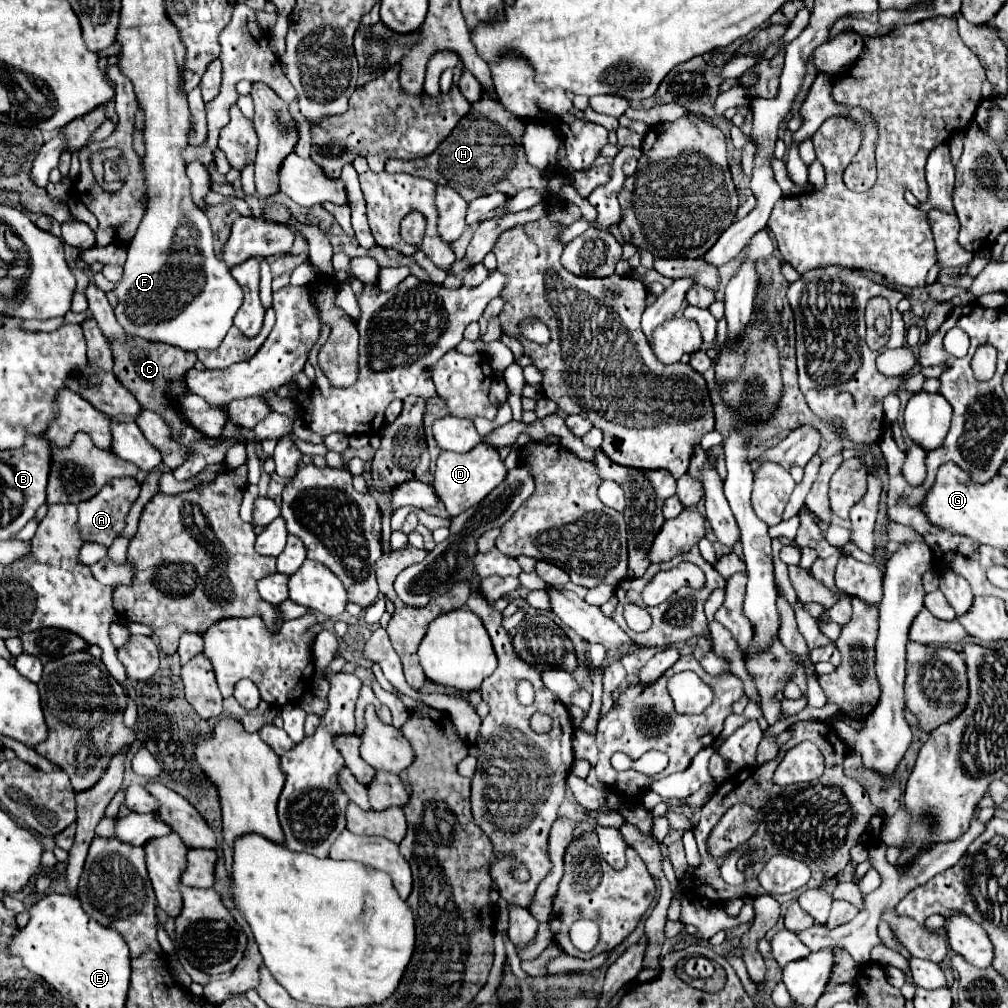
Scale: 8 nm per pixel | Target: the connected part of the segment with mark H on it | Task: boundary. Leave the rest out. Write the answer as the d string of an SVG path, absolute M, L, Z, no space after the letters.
M483 95L479 103L471 105L471 111L467 117L463 117L461 125L427 157L401 161L401 159L389 159L385 163L387 173L411 173L415 177L427 177L435 183L447 183L463 199L471 201L479 195L491 193L491 191L503 191L505 195L515 195L521 189L535 187L547 195L551 203L559 201L557 191L559 187L569 181L563 175L543 175L539 169L531 167L525 159L521 135L525 125L505 111L501 105L491 101L489 95Z

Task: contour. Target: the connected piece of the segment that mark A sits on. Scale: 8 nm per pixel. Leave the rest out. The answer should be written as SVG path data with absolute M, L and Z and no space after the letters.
M133 477L113 479L113 483L109 483L109 487L103 487L103 491L99 491L99 495L77 505L79 531L81 531L83 541L95 541L95 543L103 543L105 547L109 547L113 543L113 539L121 535L121 531L125 527L125 515L127 515L129 507L133 505L133 501L137 499L137 495L139 495L137 479L133 479Z

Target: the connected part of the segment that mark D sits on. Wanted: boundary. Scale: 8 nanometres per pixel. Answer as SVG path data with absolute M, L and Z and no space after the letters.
M479 443L467 453L455 453L455 451L441 451L437 459L437 469L433 473L433 487L443 501L445 509L451 515L459 515L467 511L469 507L481 503L507 475L507 469L503 461L499 459L499 453L495 447L487 443Z

